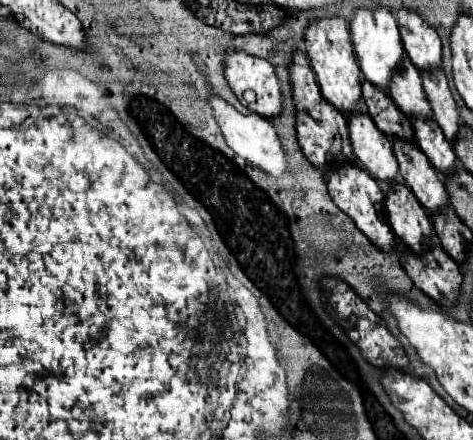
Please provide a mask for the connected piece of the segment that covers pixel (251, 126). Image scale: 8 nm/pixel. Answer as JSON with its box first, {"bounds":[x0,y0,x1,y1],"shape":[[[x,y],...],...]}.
{"bounds":[208,94,288,178],"shape":[[[210,94],[208,96],[208,102],[212,106],[212,116],[218,122],[218,128],[222,130],[222,136],[226,138],[226,144],[238,156],[242,156],[244,160],[252,162],[254,166],[266,170],[268,174],[272,174],[276,178],[282,178],[282,174],[288,168],[288,162],[286,162],[286,154],[282,150],[280,138],[274,132],[272,124],[266,118],[258,116],[258,114],[248,114],[248,116],[246,114],[240,114],[234,106],[230,106],[226,100],[220,100],[220,96],[216,96],[216,94]]]}

